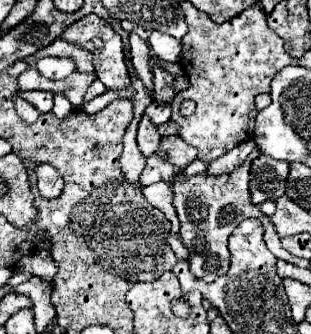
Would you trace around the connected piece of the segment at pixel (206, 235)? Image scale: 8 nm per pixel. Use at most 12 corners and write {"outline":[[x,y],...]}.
{"outline":[[257,148],[229,174],[173,176],[189,270],[229,270],[229,234],[247,218],[279,238],[249,194]]}

